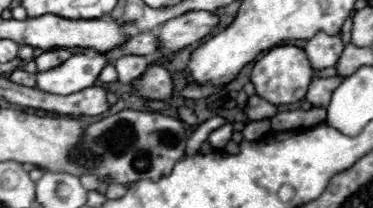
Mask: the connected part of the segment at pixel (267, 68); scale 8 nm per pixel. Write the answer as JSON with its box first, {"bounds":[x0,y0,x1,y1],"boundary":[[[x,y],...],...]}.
{"bounds":[252,45,314,105],"boundary":[[[278,45],[272,47],[268,53],[264,53],[254,69],[252,69],[252,83],[256,87],[256,93],[270,101],[272,105],[290,105],[290,103],[298,103],[300,99],[304,99],[308,85],[314,77],[314,69],[304,53],[304,49],[296,47],[296,45]]]}

